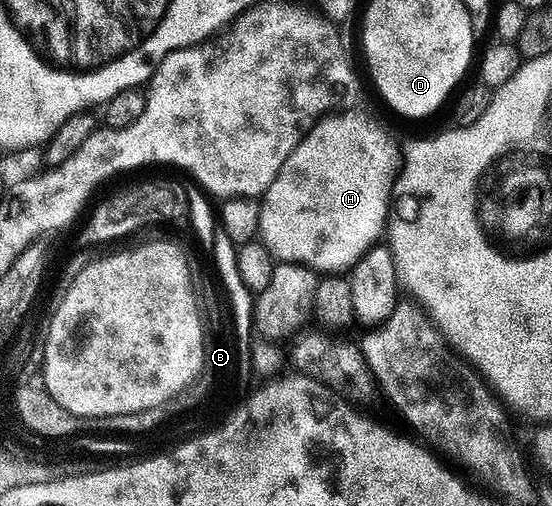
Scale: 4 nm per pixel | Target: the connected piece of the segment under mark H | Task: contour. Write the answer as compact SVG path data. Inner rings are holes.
M333 112L311 126L294 152L286 156L286 164L278 168L278 176L264 190L260 202L259 237L273 259L301 262L317 272L347 271L381 239L390 218L392 188L402 161L401 149L370 119L340 113Z

